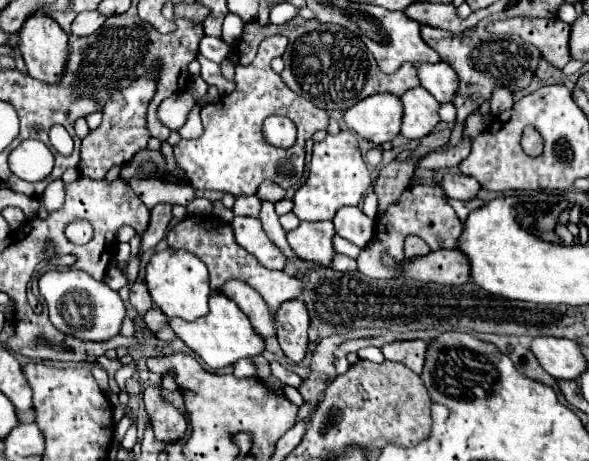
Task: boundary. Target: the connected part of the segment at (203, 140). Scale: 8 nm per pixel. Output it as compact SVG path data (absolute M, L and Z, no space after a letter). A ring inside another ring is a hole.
M271 36L259 44L259 52L249 66L235 66L235 90L223 96L217 104L209 104L201 110L205 132L197 140L181 140L175 150L175 158L189 184L195 190L219 190L233 196L255 194L263 180L273 180L281 188L291 188L303 178L305 170L305 142L317 130L327 128L327 112L301 98L271 70L271 60L283 56L287 48L285 36ZM267 116L287 116L297 124L297 142L289 150L275 148L263 140L261 126Z

